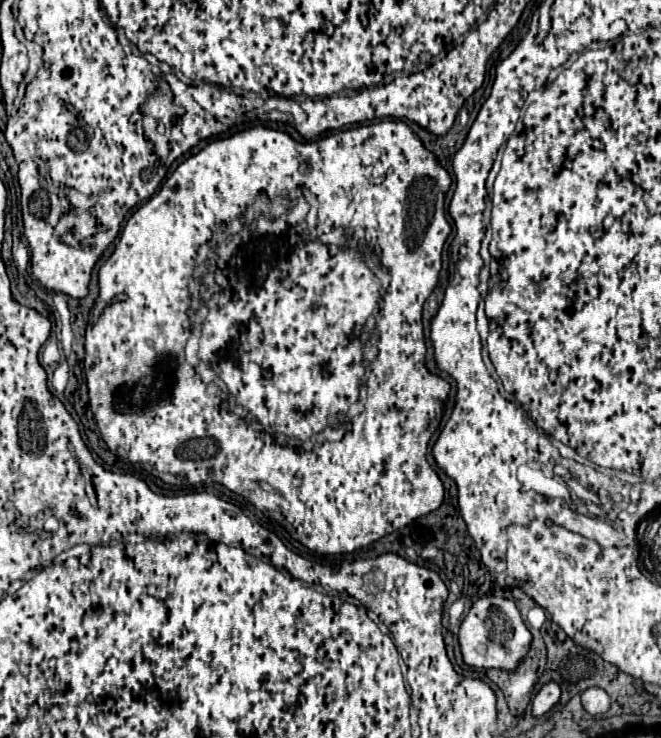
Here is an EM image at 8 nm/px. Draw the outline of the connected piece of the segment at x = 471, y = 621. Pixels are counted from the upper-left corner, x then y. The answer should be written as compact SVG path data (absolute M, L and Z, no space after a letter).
M482 598L478 600L468 616L464 618L462 626L460 626L460 634L458 634L458 642L460 642L460 652L462 652L462 660L466 666L472 668L498 668L498 670L506 670L506 672L516 672L516 668L520 666L520 662L526 658L530 644L532 644L532 634L526 628L520 610L516 608L516 604L508 598Z

